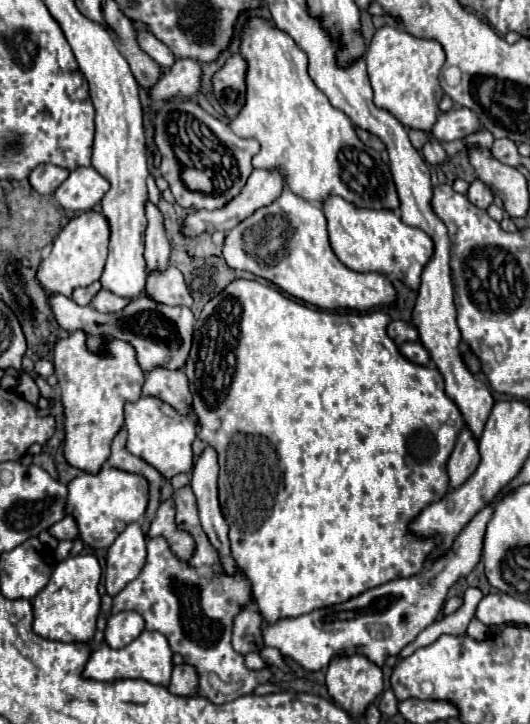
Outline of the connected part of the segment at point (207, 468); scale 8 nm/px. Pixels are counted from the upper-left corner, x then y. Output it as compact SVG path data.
M206 448L194 470L192 470L192 492L198 502L198 514L202 530L206 532L210 544L220 552L220 564L224 572L240 572L228 544L228 524L222 516L218 504L218 458L214 448Z

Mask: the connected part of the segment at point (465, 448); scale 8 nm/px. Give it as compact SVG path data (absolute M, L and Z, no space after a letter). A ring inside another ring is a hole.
M464 428L458 436L454 454L450 456L450 462L448 462L450 486L458 488L460 484L464 484L464 480L468 480L468 476L472 476L472 472L478 468L478 462L480 462L478 440L468 428Z

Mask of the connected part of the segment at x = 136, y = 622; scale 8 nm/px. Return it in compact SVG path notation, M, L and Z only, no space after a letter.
M118 612L108 618L106 642L110 648L122 648L130 644L144 630L144 618L138 612Z

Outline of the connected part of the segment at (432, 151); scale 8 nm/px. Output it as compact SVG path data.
M428 140L424 146L422 146L422 154L426 158L426 162L430 164L442 164L446 160L446 152L442 148L442 144L438 140Z

